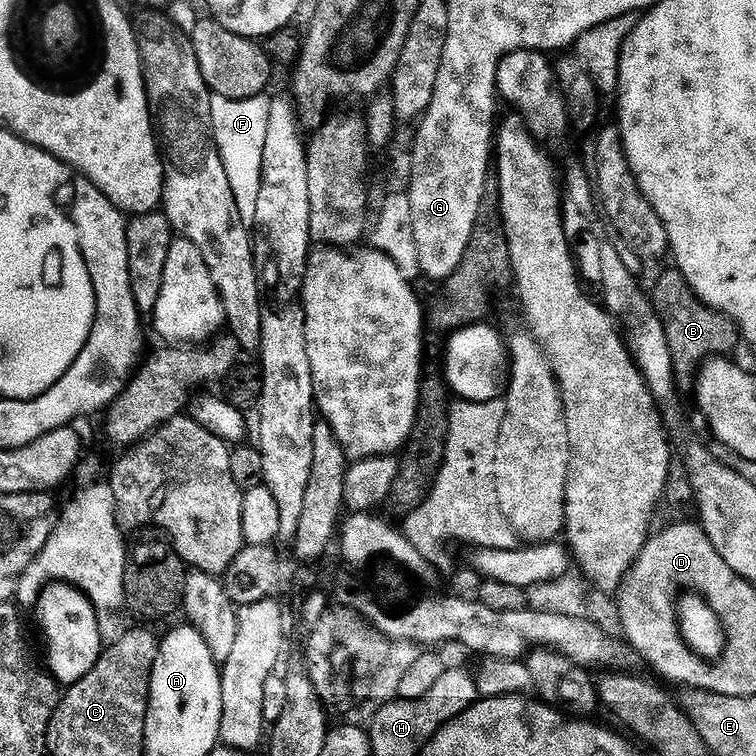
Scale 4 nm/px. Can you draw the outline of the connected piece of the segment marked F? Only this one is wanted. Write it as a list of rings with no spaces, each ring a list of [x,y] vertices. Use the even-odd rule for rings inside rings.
[[[264,94],[244,101],[231,101],[230,98],[213,95],[210,102],[212,137],[222,158],[226,178],[230,178],[230,190],[234,190],[238,214],[250,230],[256,228],[258,190],[262,186],[262,149],[266,146],[266,125],[270,122],[271,104]]]

